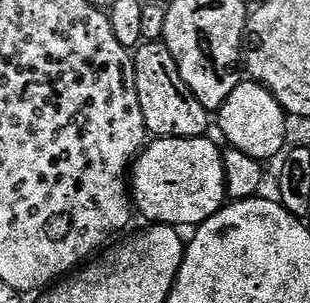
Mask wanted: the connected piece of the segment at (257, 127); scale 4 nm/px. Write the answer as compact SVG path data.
M253 78L243 79L242 83L236 86L236 90L228 94L216 116L217 127L218 124L222 127L227 140L225 143L229 147L263 162L269 162L278 151L281 153L287 147L286 121L288 115L281 102L269 88Z

